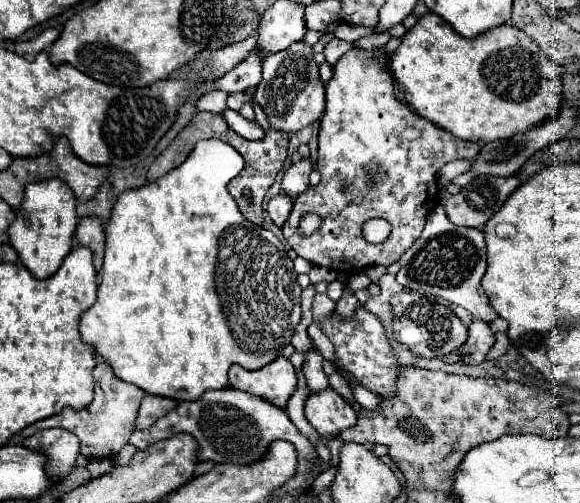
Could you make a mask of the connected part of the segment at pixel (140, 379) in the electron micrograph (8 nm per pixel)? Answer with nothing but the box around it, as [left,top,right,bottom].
[79,140,301,401]

